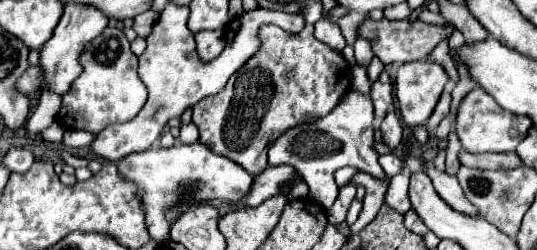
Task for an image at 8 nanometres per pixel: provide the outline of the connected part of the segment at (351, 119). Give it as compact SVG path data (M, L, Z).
M351 91L345 103L339 103L327 117L317 119L315 123L295 127L281 135L269 149L269 165L293 165L303 181L311 189L311 199L323 205L327 211L336 200L339 187L334 173L335 169L351 165L359 171L369 173L375 179L385 179L383 167L379 165L379 153L375 151L375 129L373 129L373 105L369 97Z

